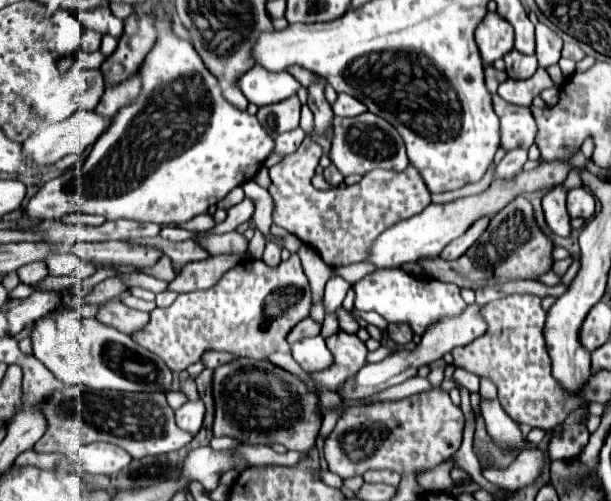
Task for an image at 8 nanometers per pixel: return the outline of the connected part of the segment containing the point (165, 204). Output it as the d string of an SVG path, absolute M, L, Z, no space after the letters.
M160 23L160 37L156 41L156 45L152 47L152 51L148 53L148 57L144 59L142 65L142 93L140 97L128 105L126 109L120 109L118 115L114 117L112 129L108 129L108 133L104 133L104 137L100 137L100 141L96 141L96 145L92 147L90 157L82 163L82 167L78 169L68 169L64 175L44 183L40 187L40 191L30 199L30 203L24 209L24 215L28 219L36 219L36 221L58 221L68 213L94 213L94 215L104 215L108 221L116 221L116 219L130 219L130 221L140 221L140 223L158 223L158 225L168 225L168 223L186 223L190 219L194 219L200 213L206 213L206 209L210 205L216 205L220 199L224 199L234 187L242 185L244 181L254 179L254 175L258 173L258 169L264 165L264 161L268 159L274 141L268 137L268 133L264 133L264 129L260 127L260 123L256 121L256 117L248 115L246 111L240 111L236 107L232 107L220 91L220 83L216 81L216 77L212 77L212 73L208 73L208 69L204 67L204 63L200 61L200 55L196 53L196 49L192 47L190 41L182 41L178 39L166 23Z

